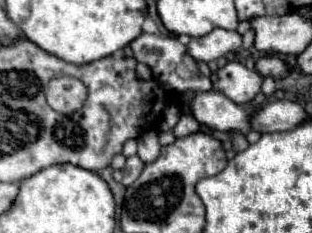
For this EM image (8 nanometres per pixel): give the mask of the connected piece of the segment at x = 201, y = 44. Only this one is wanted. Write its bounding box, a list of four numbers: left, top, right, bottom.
[187,29,241,63]

